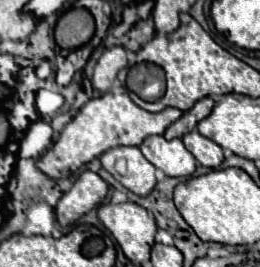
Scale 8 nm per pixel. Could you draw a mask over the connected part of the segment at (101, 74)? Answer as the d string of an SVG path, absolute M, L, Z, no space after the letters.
M114 46L110 50L106 50L96 68L94 68L94 76L92 76L92 86L100 92L108 92L112 82L116 80L116 74L128 64L126 60L126 48L122 46Z

